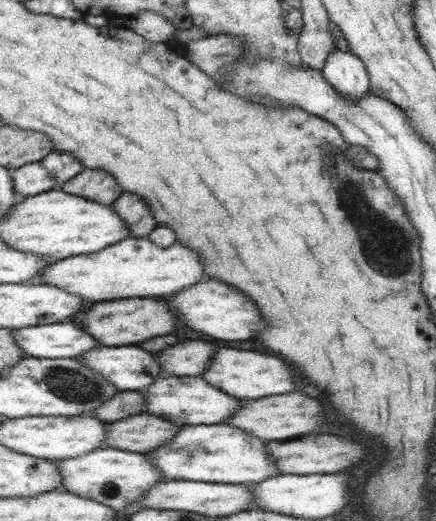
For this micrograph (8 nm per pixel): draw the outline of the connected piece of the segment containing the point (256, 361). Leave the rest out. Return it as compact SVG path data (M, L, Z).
M219 348L214 350L215 360L207 367L206 372L201 373L211 386L237 398L238 400L250 401L258 398L285 394L289 390L295 390L293 372L289 366L285 366L281 360L257 352L245 352L245 350L233 350L233 348Z

